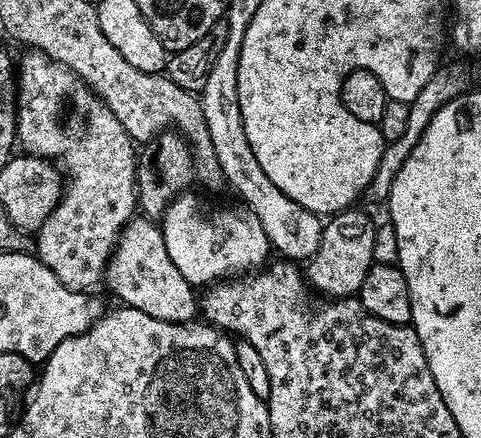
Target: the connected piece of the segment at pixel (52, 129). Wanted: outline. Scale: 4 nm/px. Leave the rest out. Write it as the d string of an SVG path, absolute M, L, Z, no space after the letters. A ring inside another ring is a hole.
M30 50L25 54L27 56L23 60L20 60L16 68L16 115L18 117L18 134L16 140L21 147L22 144L26 147L23 149L29 155L45 156L47 160L57 162L64 173L64 187L60 202L52 210L52 214L48 214L46 221L38 227L36 233L36 255L44 266L48 266L48 270L52 270L52 274L56 274L56 278L60 282L64 282L64 286L68 286L73 292L86 292L90 290L90 287L97 280L99 283L105 277L106 266L110 263L110 255L113 254L114 248L118 244L118 235L126 227L127 222L135 219L136 209L138 208L138 157L136 155L136 144L135 141L130 139L130 135L124 130L124 126L120 126L120 122L116 122L116 114L112 114L112 110L108 110L106 103L99 100L85 86L78 86L78 89L75 90L74 104L78 107L78 116L72 117L70 124L66 124L66 79L68 79L68 73L65 66L52 58L48 58L43 52Z

